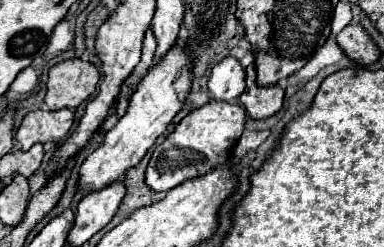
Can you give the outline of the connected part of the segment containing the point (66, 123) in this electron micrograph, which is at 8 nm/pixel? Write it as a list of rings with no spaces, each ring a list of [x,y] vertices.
[[[34,110],[24,116],[16,132],[16,140],[20,142],[22,150],[30,150],[36,142],[40,144],[58,142],[68,134],[72,124],[74,124],[74,112],[70,110],[56,110],[56,112]]]

